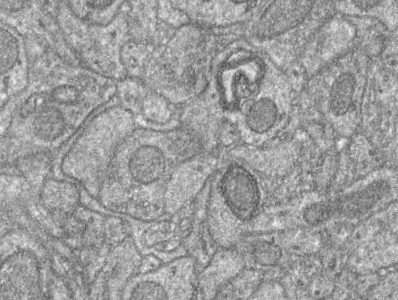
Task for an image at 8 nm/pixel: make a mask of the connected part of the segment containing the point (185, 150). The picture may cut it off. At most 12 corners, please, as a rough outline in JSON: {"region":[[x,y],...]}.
{"region":[[182,126],[136,128],[116,147],[97,198],[145,222],[165,213],[173,171],[195,156]]}

